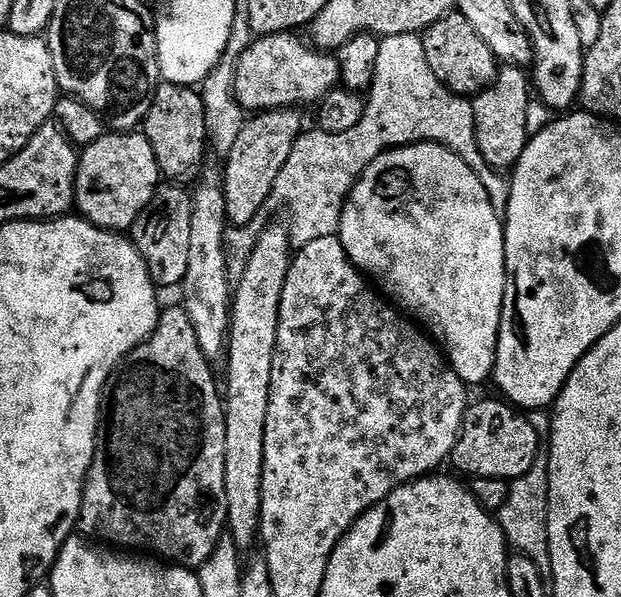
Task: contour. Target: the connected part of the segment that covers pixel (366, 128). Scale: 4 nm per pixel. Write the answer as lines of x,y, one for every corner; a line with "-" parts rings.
398,34
397,36
383,37
380,40
374,82
366,93
364,116
358,122
358,126
354,126
354,130
346,130
346,134
326,134
319,130
305,131
294,142
286,166
282,170
282,174
278,174
278,182
274,182
271,203
273,205
288,204
288,212
292,215
290,235
293,249
303,248
305,244
314,242
314,238
326,238
339,233
342,210
348,200
348,195
352,193
352,188
360,179
360,175
382,153
391,152
394,148
404,148
408,144
422,143
441,144
443,148
448,148
454,154
458,154
462,158
462,162
466,162
466,166
470,166
474,170
474,174
478,174
482,186
486,186
494,210
501,214
507,213
510,202
510,184
505,177
504,180
500,177
503,175
497,169
491,168
487,164
478,150
472,100
455,96
446,85
438,82
434,70
430,70
430,62
426,62
424,42
419,35

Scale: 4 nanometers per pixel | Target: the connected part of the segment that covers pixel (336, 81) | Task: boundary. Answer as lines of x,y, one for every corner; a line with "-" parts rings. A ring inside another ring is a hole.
279,32
257,36
252,45
238,58
234,74
236,101
252,114
281,108
296,108
300,104
319,105
326,93
340,84
340,71
335,55
321,52
303,35
296,32

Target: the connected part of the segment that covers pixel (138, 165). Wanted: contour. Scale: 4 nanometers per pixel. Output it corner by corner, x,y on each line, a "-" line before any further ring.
109,131
98,142
79,153
80,165
76,167
76,202
75,211
83,219
90,221
94,226
105,228
107,232
127,233
134,226
138,214
150,206
156,197
157,188
161,187
162,177
158,170
158,158
154,158
154,149
144,136
143,131
130,132

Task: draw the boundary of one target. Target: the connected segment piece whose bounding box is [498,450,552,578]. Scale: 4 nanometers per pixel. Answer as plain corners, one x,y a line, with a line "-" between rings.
540,451
534,458
534,466
522,474
522,478
511,481
508,486
508,497
498,513
500,528
504,531
504,539
508,541
509,549
519,555
530,558
534,566
540,568
545,578
552,575
550,550
548,549
548,454

